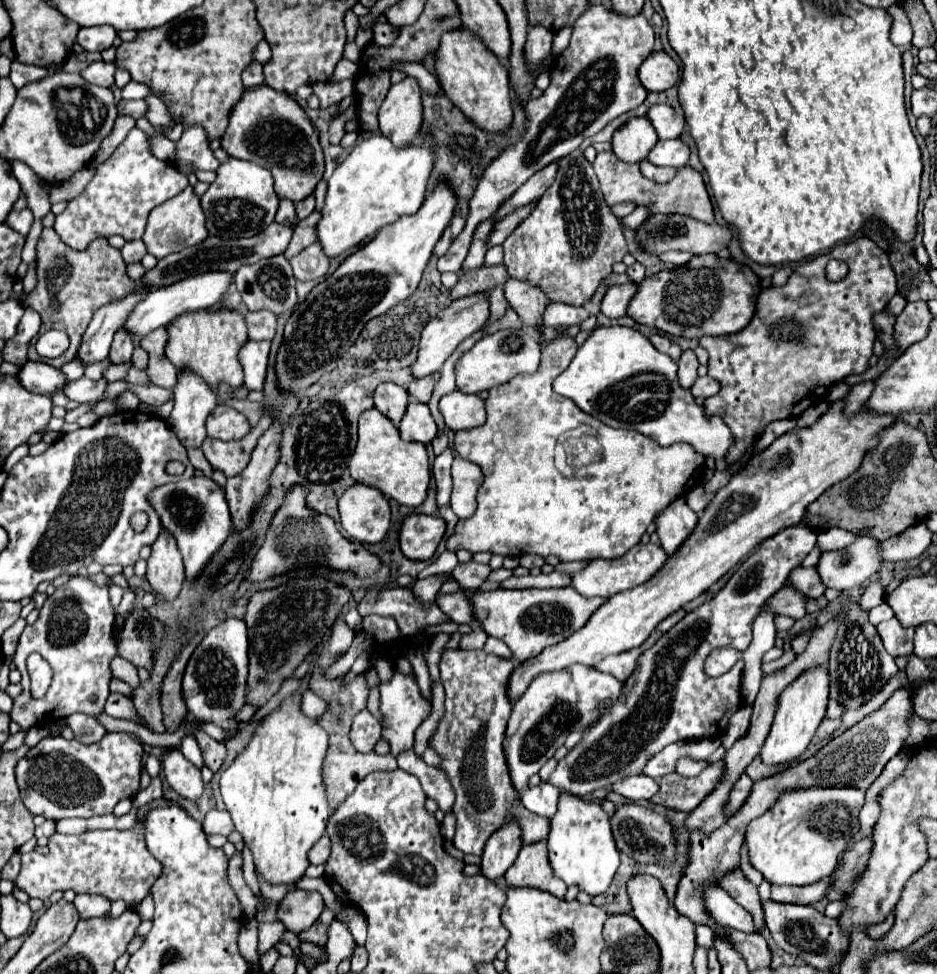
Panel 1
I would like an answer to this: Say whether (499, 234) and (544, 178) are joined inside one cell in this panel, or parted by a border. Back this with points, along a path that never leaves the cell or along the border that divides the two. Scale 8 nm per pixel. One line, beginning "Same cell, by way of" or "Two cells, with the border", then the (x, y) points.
Two cells, with the border (496, 221), (502, 220), (505, 216), (511, 214), (512, 211), (515, 211), (518, 207), (526, 206), (527, 204), (529, 204), (529, 202), (538, 199)

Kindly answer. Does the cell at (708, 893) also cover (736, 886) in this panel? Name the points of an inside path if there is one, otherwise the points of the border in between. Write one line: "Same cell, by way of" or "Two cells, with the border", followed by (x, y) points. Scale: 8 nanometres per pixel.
Two cells, with the border (720, 885), (747, 912), (753, 915), (757, 930)

